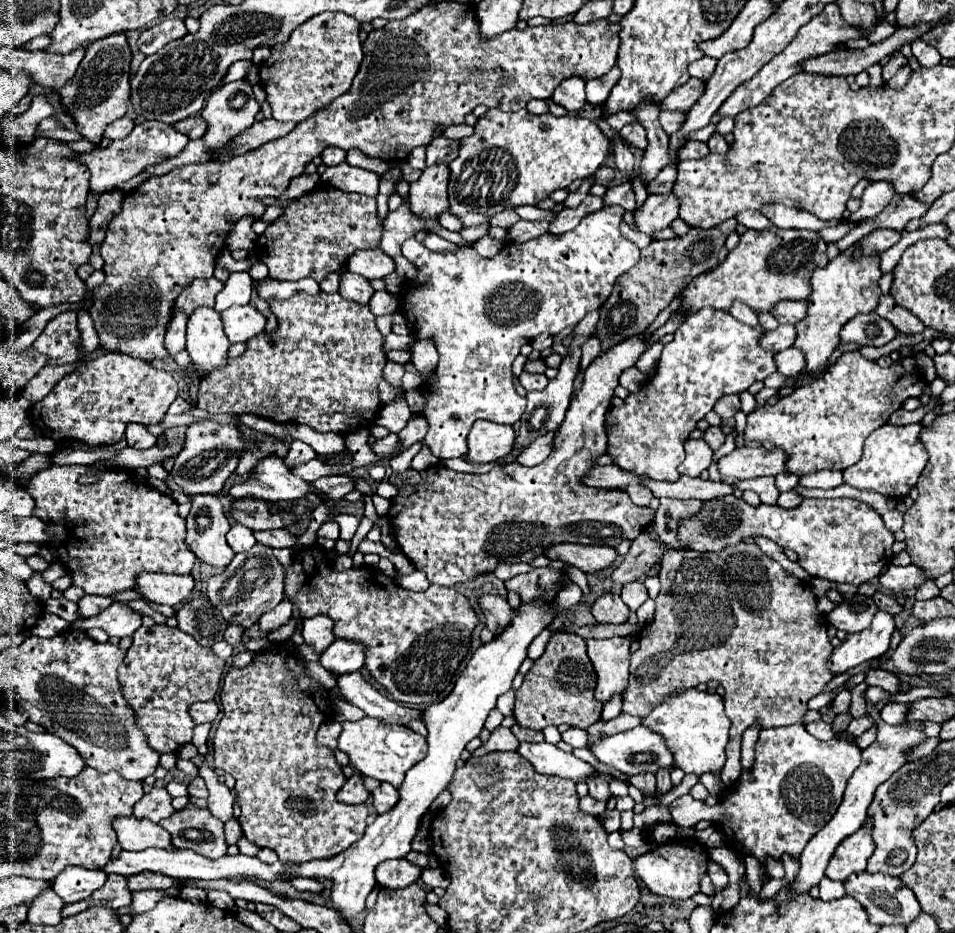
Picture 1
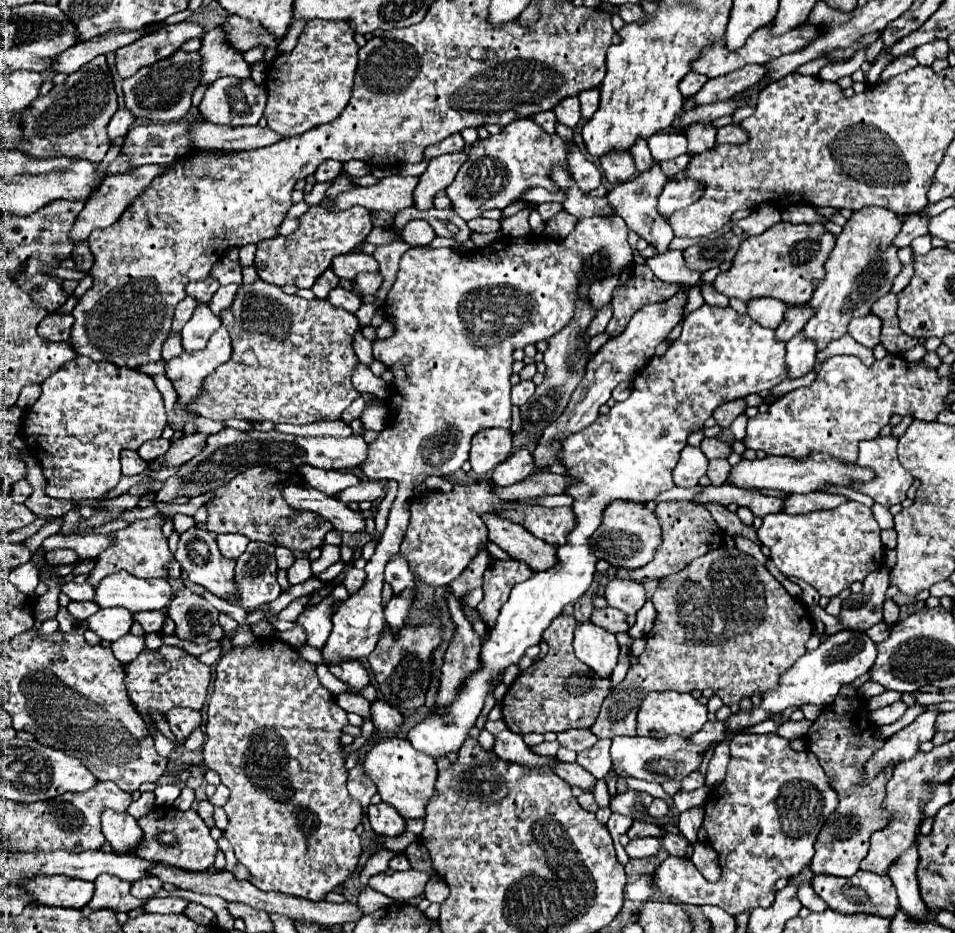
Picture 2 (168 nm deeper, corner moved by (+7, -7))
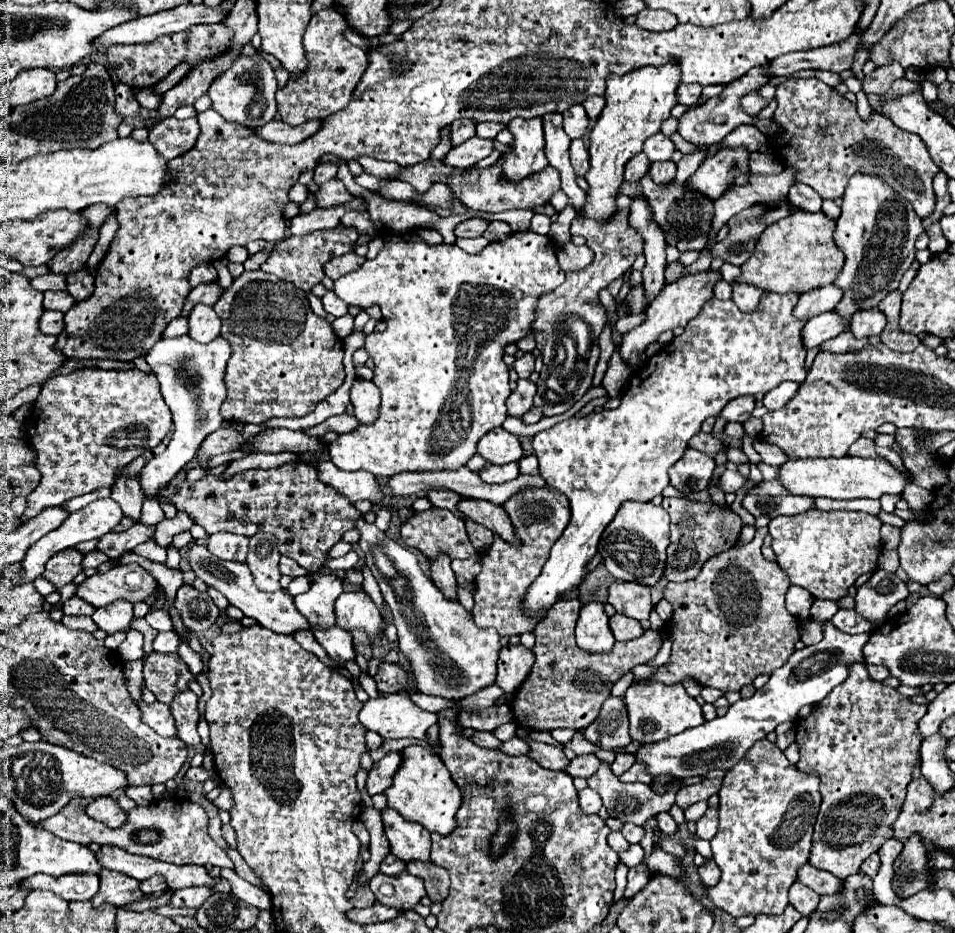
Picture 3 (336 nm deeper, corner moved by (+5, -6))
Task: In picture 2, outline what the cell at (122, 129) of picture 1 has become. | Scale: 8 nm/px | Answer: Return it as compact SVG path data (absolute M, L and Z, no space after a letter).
M118 109L118 113L112 117L112 121L108 123L108 137L116 139L116 137L124 137L132 125L134 117L128 109Z

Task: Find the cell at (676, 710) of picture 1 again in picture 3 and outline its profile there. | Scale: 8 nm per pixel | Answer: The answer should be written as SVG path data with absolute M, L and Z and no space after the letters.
M644 680L644 682L630 684L622 698L624 698L626 710L628 710L630 736L632 736L632 740L638 740L638 742L648 742L648 744L660 742L664 738L668 738L670 734L684 732L688 728L704 724L698 702L692 696L688 696L688 692L684 690L682 684L664 684L658 680L654 680L654 682Z

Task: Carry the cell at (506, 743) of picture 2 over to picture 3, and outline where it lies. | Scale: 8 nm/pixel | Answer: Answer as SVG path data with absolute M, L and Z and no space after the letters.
M474 732L470 736L470 740L476 744L476 746L482 746L482 748L498 748L500 746L500 740L494 738L492 732Z

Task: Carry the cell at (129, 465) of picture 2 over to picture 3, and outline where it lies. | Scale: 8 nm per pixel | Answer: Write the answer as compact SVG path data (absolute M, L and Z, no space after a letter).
M126 478L116 480L112 486L112 498L120 504L124 516L128 516L134 522L140 520L144 494L142 494L138 480L126 480Z

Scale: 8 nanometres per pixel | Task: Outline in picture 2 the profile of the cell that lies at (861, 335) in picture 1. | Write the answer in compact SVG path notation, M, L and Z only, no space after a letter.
M870 313L862 319L852 319L848 325L848 335L860 345L874 349L880 343L880 325L880 319Z

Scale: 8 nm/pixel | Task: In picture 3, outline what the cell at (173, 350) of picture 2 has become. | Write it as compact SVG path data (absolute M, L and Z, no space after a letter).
M178 316L164 330L166 338L174 338L174 336L182 336L182 334L188 334L188 320L186 320L186 316Z

